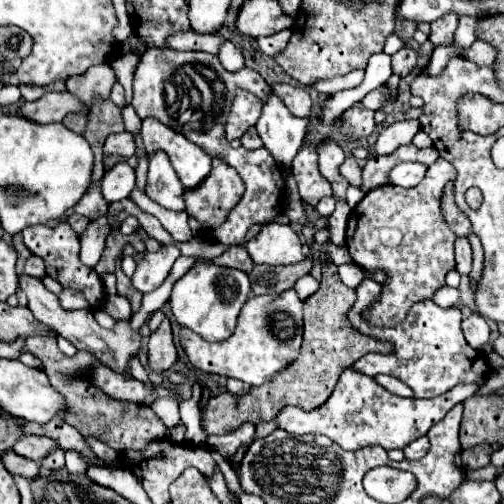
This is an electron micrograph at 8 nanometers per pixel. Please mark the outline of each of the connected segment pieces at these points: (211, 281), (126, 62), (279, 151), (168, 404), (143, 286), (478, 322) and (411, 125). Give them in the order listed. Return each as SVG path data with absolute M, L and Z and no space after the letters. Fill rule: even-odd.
M209 260L197 262L181 280L175 282L169 306L175 320L199 334L209 342L221 342L235 332L237 316L243 304L249 300L251 284L245 272L235 268L221 268Z
M119 54L117 58L111 60L111 68L115 70L117 82L123 86L125 90L125 106L131 104L131 82L133 82L133 72L139 64L139 56L137 54Z
M273 92L269 94L257 122L257 132L263 146L271 152L281 168L291 168L291 162L303 144L303 136L307 134L307 124L309 122L305 118L295 118Z
M161 398L157 400L153 406L153 412L161 418L161 422L167 428L177 428L181 424L181 416L179 416L179 402L169 400L169 398Z
M165 244L157 252L145 252L143 260L137 264L135 274L131 276L133 286L143 294L153 292L155 288L159 288L163 284L173 262L179 256L181 256L181 252L175 244Z
M471 314L469 318L463 320L463 334L465 334L465 340L477 350L481 350L485 342L489 342L489 326L485 318L479 314Z
M417 120L393 122L391 126L387 126L379 134L379 140L375 144L375 154L391 154L391 152L395 152L399 146L409 144L419 130L421 128L417 128Z

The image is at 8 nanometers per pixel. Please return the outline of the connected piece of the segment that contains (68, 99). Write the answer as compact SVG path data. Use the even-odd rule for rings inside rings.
M49 92L35 102L25 102L21 116L37 124L53 124L61 122L69 112L77 112L77 108L81 108L81 104L77 104L69 92Z

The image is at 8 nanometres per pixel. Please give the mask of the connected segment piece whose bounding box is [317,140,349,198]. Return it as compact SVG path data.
M325 140L317 146L319 152L319 168L321 174L329 180L333 192L341 198L345 198L345 190L349 188L349 182L345 180L345 176L341 176L339 166L345 162L345 154L341 150L341 146L335 140Z

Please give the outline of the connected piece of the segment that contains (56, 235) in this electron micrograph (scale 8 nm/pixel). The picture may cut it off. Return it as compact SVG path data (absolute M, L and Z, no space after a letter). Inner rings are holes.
M61 222L55 228L47 228L45 224L29 226L21 234L23 234L23 242L31 250L31 254L43 258L45 268L47 268L47 276L55 278L63 288L75 288L75 290L83 292L87 302L89 302L89 306L91 306L91 310L103 308L105 292L103 292L101 276L93 268L85 266L79 260L79 236L71 230L71 226L67 222Z

